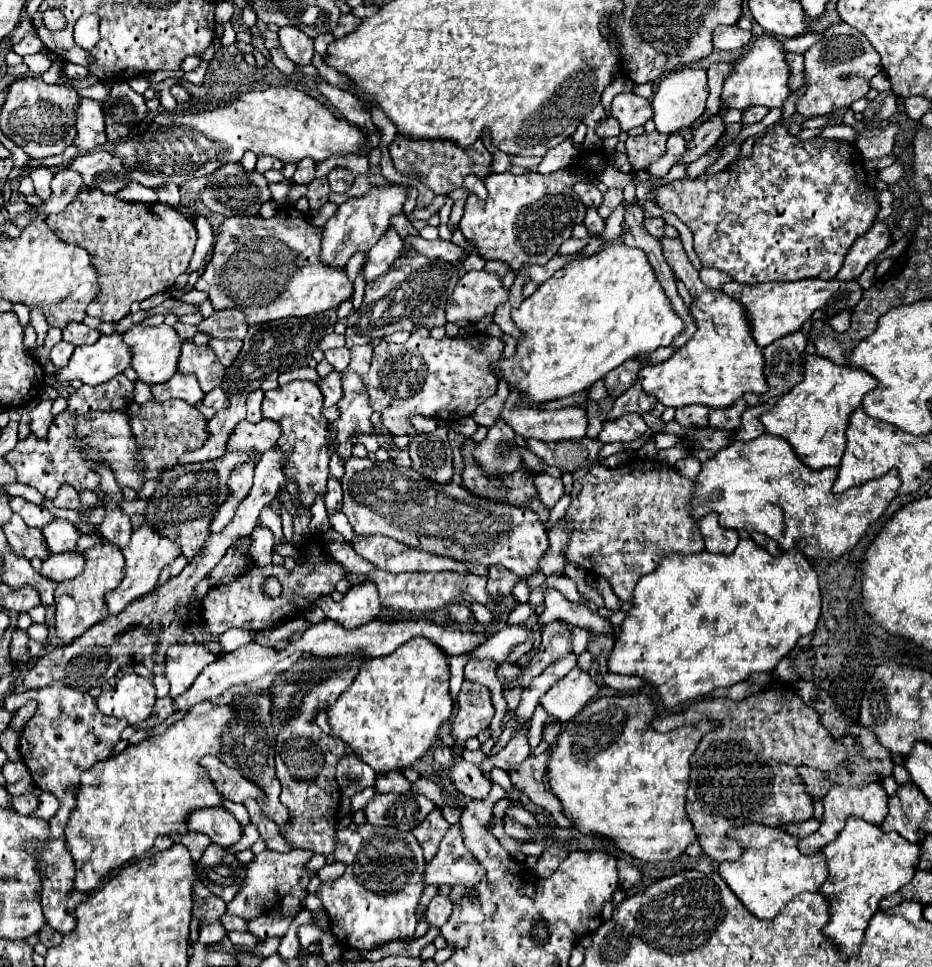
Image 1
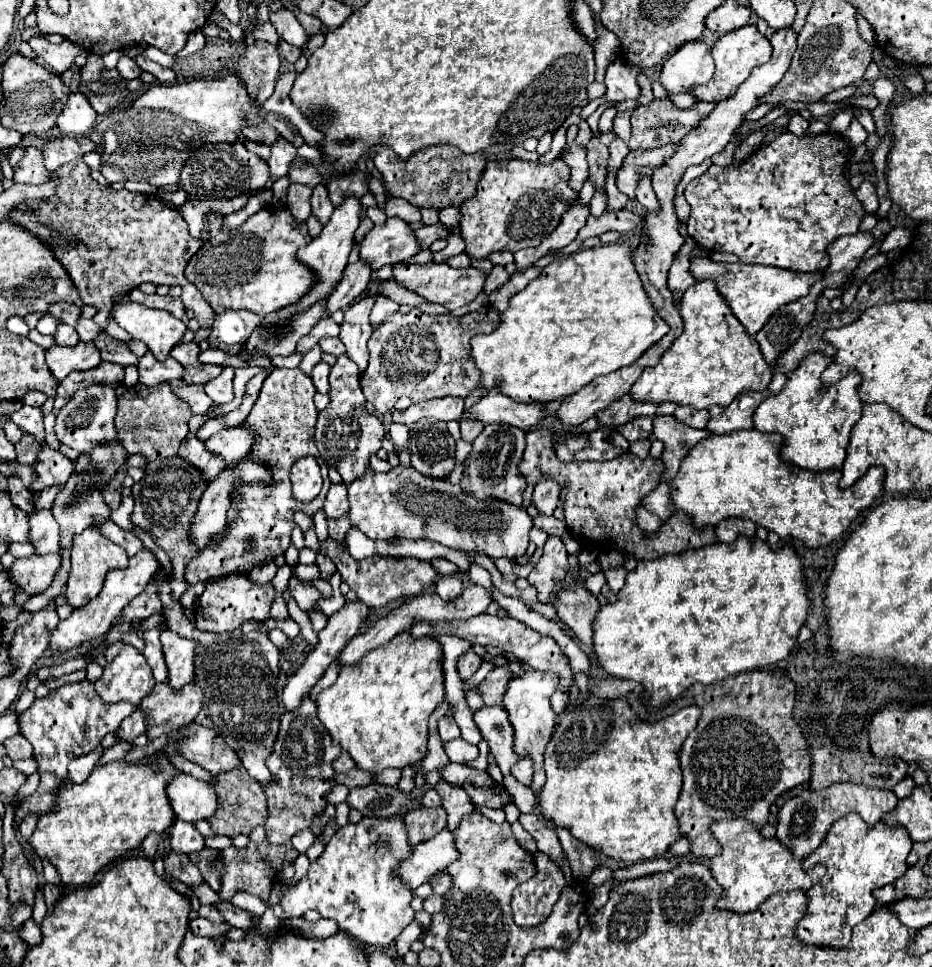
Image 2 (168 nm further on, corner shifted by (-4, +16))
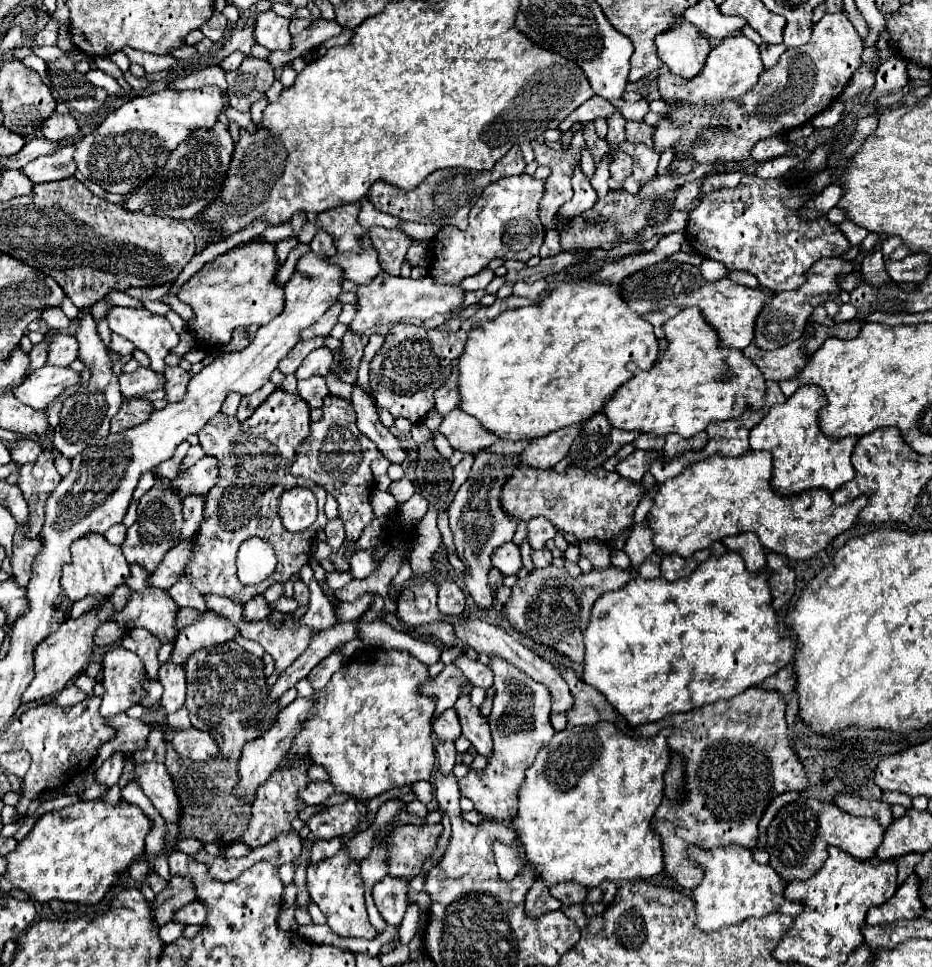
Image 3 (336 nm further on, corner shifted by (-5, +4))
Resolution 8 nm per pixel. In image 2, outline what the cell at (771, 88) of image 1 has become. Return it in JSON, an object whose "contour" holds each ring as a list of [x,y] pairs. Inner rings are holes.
{"contour":[[[748,24],[744,28],[738,28],[736,32],[728,32],[724,36],[720,36],[716,40],[716,44],[712,46],[712,58],[716,62],[716,72],[712,76],[712,80],[708,84],[702,86],[694,86],[690,90],[690,94],[698,100],[698,102],[720,102],[726,100],[728,96],[732,96],[736,92],[736,88],[748,78],[748,74],[752,72],[754,66],[760,66],[764,62],[768,62],[772,56],[772,46],[770,42],[756,30],[754,24]]]}

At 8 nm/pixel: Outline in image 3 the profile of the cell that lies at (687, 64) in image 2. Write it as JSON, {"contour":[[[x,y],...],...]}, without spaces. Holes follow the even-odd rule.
{"contour":[[[681,20],[681,24],[675,28],[659,34],[655,38],[655,44],[659,58],[669,66],[669,70],[685,80],[697,76],[703,70],[705,60],[711,52],[709,40],[701,36],[699,30],[687,20]]]}

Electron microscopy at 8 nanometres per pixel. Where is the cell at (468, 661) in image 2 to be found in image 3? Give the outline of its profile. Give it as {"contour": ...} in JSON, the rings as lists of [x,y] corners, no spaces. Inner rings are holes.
{"contour":[[[449,664],[449,666],[445,666],[445,670],[439,676],[429,680],[425,684],[425,688],[421,688],[421,692],[437,698],[435,714],[439,716],[441,712],[445,712],[447,708],[451,708],[457,702],[461,688],[469,688],[469,692],[471,692],[473,684],[465,678],[465,674],[455,664]]]}

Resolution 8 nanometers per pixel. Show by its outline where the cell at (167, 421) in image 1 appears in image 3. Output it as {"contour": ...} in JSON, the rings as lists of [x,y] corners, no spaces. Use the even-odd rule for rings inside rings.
{"contour":[[[147,398],[125,400],[121,410],[117,412],[117,416],[111,420],[111,432],[113,434],[125,432],[125,430],[145,422],[151,414],[153,414],[153,406],[151,406],[151,402]]]}

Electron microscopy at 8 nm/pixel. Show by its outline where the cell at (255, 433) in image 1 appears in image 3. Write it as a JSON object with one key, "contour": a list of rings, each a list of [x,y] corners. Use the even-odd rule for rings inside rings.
{"contour":[[[203,456],[193,464],[187,474],[179,474],[173,480],[173,488],[185,498],[187,494],[205,494],[217,482],[217,460],[213,456]]]}

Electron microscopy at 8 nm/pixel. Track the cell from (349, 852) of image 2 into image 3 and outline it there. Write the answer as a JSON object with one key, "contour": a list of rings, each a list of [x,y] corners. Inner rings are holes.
{"contour":[[[345,846],[335,856],[307,866],[307,888],[309,888],[311,900],[321,908],[329,928],[337,936],[343,936],[343,938],[353,936],[353,938],[367,938],[367,940],[373,940],[379,936],[379,932],[373,928],[365,912],[363,880],[361,880],[359,864],[353,864],[353,860],[345,856]]]}

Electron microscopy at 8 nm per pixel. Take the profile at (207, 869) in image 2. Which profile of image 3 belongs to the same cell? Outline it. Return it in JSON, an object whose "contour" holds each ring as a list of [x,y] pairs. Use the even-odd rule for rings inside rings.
{"contour":[[[173,876],[169,880],[167,890],[157,894],[155,902],[151,902],[155,922],[161,926],[167,924],[181,906],[185,906],[187,902],[191,902],[195,898],[197,898],[197,894],[195,894],[193,880],[189,880],[189,876]]]}

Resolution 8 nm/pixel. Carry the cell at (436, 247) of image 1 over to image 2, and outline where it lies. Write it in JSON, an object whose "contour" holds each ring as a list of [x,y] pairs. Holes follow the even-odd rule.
{"contour":[[[388,218],[384,224],[376,224],[366,236],[362,242],[354,242],[354,246],[358,246],[358,254],[360,254],[360,260],[364,264],[368,264],[372,270],[378,270],[386,264],[398,264],[398,262],[404,262],[404,260],[410,260],[418,254],[418,242],[416,242],[416,236],[414,232],[410,230],[410,226],[400,220],[400,218]]]}

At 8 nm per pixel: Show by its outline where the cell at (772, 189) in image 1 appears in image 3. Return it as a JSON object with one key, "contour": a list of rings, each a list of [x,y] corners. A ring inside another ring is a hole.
{"contour":[[[747,174],[737,188],[721,188],[705,194],[699,204],[689,212],[689,222],[685,228],[685,238],[689,246],[703,258],[723,262],[727,270],[751,272],[763,288],[783,292],[795,290],[805,284],[805,272],[813,262],[827,256],[843,256],[851,244],[837,224],[831,224],[827,216],[817,220],[805,220],[797,212],[817,196],[805,188],[805,178],[769,178],[763,180],[757,174]]]}

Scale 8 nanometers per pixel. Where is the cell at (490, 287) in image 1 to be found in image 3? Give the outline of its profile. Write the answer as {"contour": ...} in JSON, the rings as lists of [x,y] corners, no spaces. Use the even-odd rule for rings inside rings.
{"contour":[[[377,274],[371,284],[365,284],[357,290],[357,316],[351,322],[351,330],[357,334],[365,334],[373,330],[375,326],[383,324],[395,324],[399,320],[429,320],[435,314],[449,314],[461,308],[465,290],[461,286],[451,286],[451,284],[437,284],[433,276],[423,276],[423,278],[403,278],[403,276],[391,276],[391,274]]]}

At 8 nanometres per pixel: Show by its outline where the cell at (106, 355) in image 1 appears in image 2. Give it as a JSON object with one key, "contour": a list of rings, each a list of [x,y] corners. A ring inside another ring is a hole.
{"contour":[[[78,342],[74,348],[54,344],[46,350],[46,366],[56,380],[64,380],[74,370],[90,370],[96,364],[100,364],[100,350],[92,342]]]}

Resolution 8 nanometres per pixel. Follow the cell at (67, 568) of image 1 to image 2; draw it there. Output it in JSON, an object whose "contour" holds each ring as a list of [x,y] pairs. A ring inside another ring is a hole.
{"contour":[[[58,554],[52,556],[26,556],[14,560],[8,568],[12,584],[20,586],[31,597],[43,593],[54,580],[62,560]]]}

